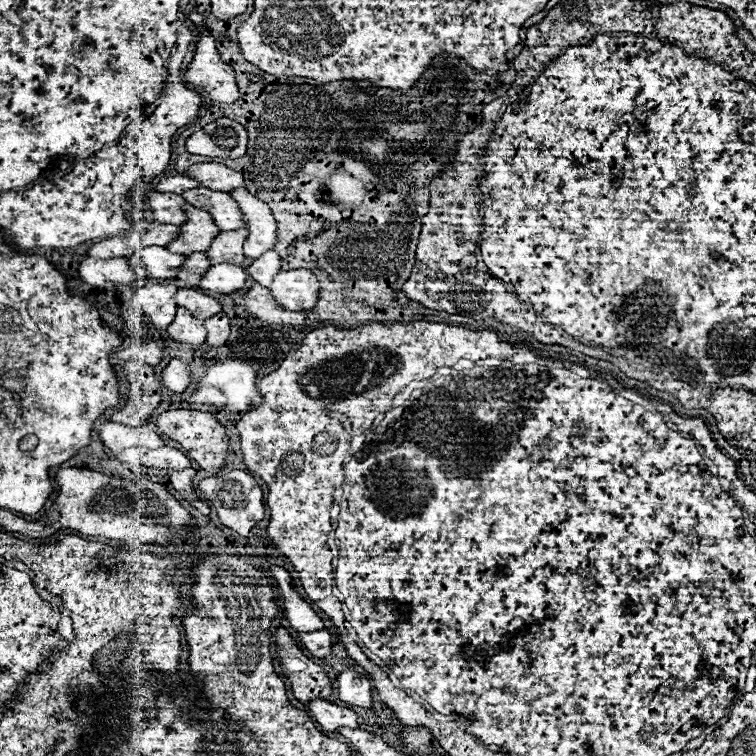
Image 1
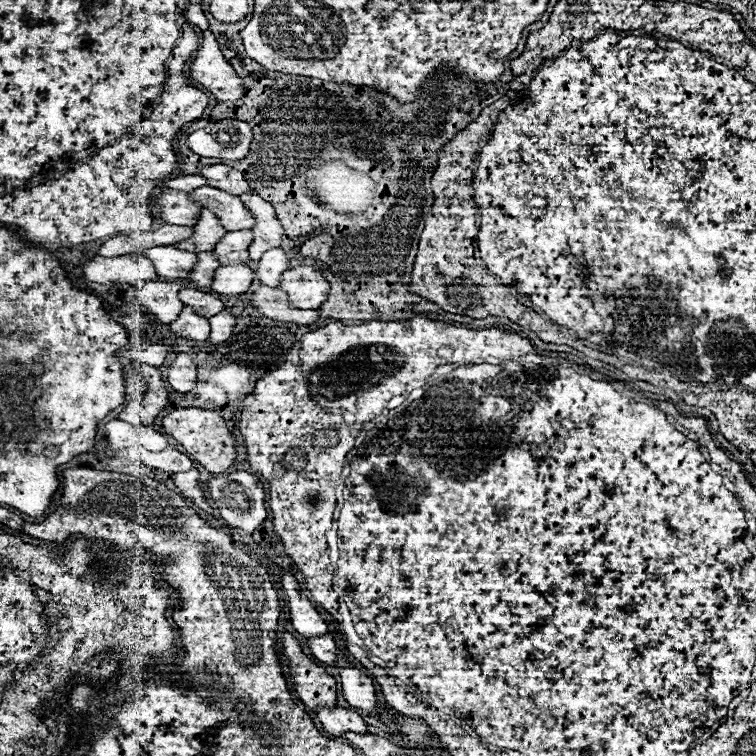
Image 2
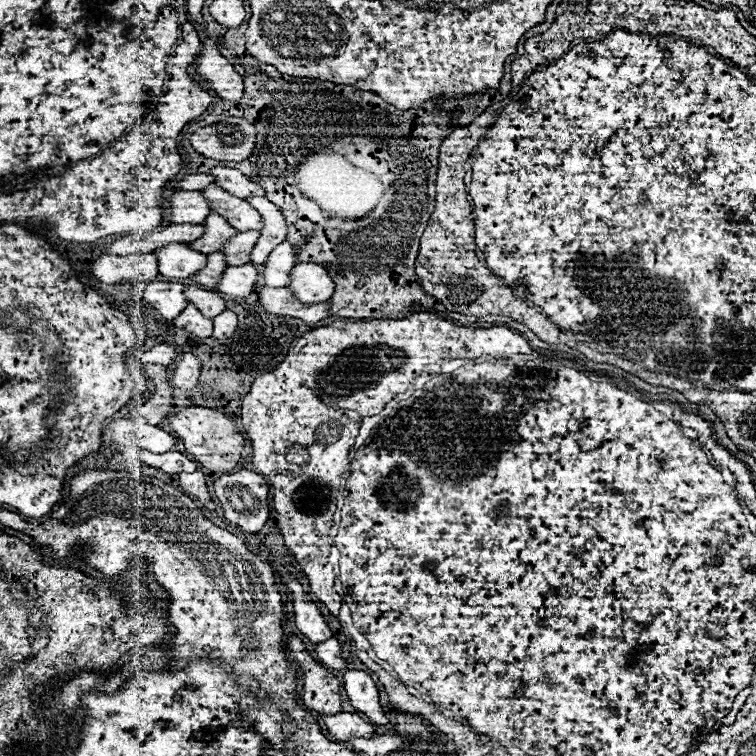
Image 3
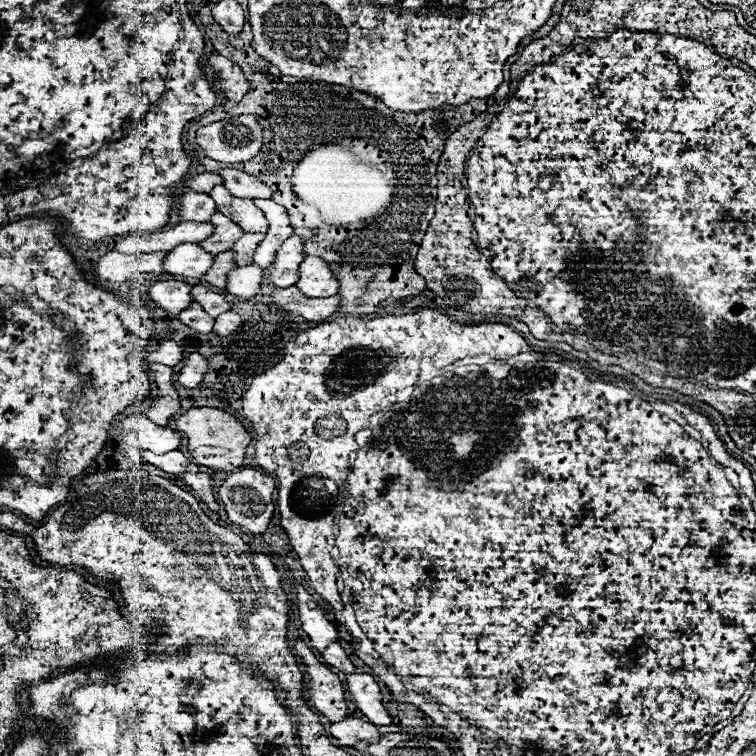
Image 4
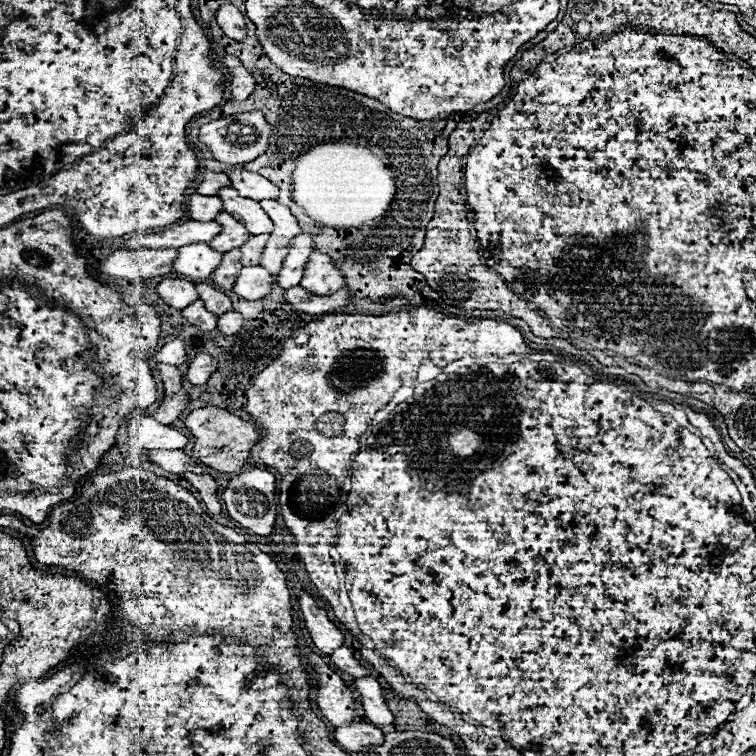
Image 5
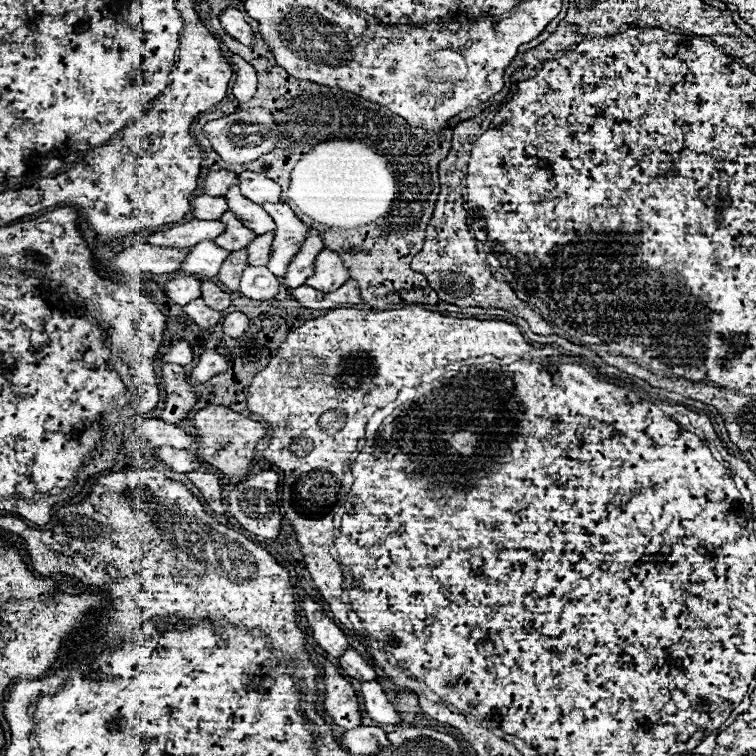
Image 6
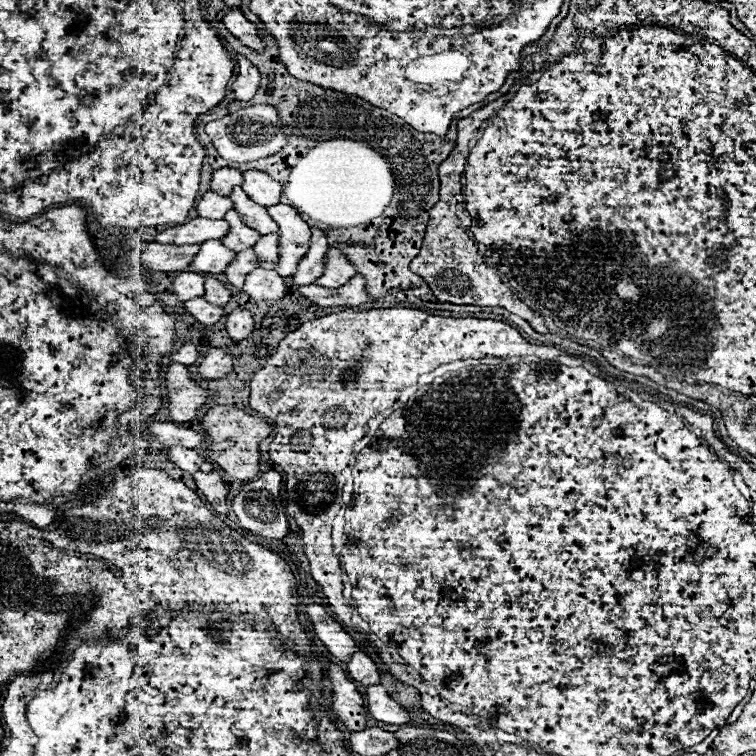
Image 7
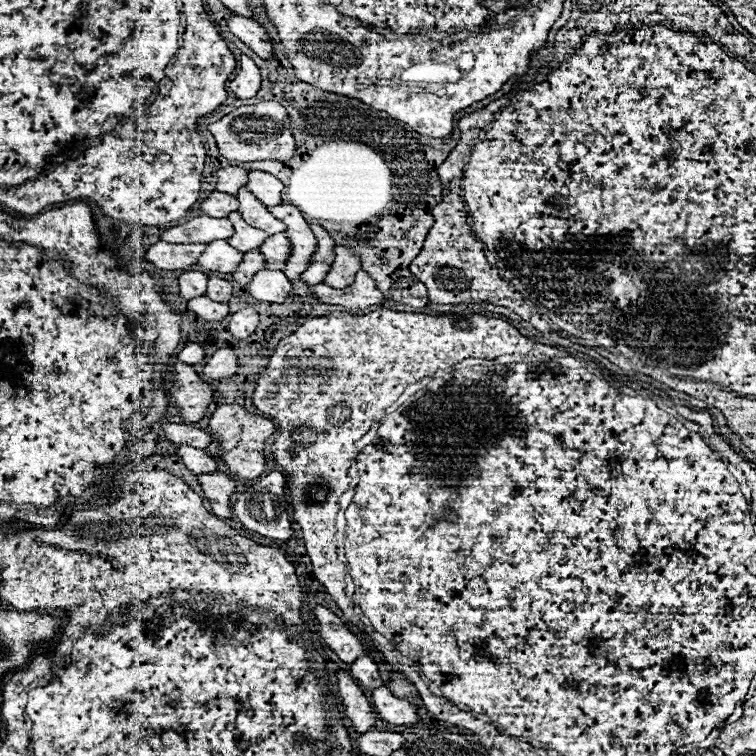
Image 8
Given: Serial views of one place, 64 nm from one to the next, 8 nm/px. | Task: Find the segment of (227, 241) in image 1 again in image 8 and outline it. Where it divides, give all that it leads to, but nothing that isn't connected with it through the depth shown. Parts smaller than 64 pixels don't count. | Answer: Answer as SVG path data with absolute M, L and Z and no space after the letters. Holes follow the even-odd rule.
M284 232L270 236L262 246L260 252L266 258L266 268L268 270L282 270L284 268L284 260L288 260L288 252L292 244L288 244L288 236L284 236Z

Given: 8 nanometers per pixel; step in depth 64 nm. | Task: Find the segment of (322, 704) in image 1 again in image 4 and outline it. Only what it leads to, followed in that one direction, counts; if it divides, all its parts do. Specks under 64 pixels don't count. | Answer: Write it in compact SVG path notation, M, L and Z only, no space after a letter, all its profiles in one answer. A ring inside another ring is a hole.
M348 716L342 722L330 724L330 734L340 742L340 746L354 746L356 742L374 744L376 740L380 740L378 726L354 716Z

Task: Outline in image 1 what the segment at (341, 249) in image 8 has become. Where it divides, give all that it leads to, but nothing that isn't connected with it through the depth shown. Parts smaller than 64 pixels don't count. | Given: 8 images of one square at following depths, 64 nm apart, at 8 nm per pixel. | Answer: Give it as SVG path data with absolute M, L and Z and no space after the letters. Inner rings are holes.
M300 268L280 272L272 280L270 290L286 310L300 312L300 310L312 310L316 306L320 282L310 270Z

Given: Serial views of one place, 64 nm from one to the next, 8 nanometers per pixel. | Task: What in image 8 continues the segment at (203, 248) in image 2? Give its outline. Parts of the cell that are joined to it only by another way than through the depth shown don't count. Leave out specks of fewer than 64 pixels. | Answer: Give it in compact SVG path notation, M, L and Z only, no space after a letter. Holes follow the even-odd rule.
M230 212L228 214L230 222L234 224L234 236L228 238L228 242L240 250L240 252L252 252L258 250L260 244L264 244L264 240L270 236L266 232L260 232L258 228L252 228L248 222L244 222L244 218L238 212Z

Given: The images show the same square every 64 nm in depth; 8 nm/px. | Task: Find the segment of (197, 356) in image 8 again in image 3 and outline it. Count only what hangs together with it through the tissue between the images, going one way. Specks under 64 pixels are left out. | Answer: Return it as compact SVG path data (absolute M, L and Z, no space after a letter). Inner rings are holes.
M158 344L158 346L150 348L148 352L136 352L136 356L146 364L170 366L178 358L178 352L176 352L176 348L172 344Z

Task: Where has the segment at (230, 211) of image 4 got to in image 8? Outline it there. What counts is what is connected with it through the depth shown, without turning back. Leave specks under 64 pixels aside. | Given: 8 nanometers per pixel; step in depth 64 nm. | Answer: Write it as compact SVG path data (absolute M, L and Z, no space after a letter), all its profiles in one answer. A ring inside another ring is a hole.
M240 188L238 192L238 200L240 200L240 214L242 218L252 224L254 228L260 228L268 234L276 234L276 232L284 232L284 222L276 220L264 204L260 204L260 200L256 200L256 196L252 196L252 192L248 192L246 188Z

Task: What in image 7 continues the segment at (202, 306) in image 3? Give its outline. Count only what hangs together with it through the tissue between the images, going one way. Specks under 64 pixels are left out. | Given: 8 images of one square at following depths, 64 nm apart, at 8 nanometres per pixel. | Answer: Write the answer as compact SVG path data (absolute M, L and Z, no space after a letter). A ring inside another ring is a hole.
M206 278L206 294L204 294L204 298L208 302L218 304L218 306L226 306L230 296L232 296L232 292L226 288L226 284L222 284L216 278Z

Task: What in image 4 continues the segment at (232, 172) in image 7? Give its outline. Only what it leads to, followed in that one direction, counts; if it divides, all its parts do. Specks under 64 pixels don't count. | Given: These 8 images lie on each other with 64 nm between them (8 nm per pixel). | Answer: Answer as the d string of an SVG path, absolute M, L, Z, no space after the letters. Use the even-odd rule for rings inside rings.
M202 172L186 182L186 188L194 192L204 192L204 194L212 192L214 186L220 186L220 174L212 174L212 172Z

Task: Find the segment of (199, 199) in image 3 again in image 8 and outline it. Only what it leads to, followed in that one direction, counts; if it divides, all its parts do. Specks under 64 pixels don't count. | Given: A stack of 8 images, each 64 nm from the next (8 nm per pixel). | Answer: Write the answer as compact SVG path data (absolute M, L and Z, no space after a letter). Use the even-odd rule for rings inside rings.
M212 192L204 202L202 202L202 212L214 218L224 218L228 216L228 212L236 212L240 208L240 202L236 200L236 196L230 194L222 194L222 192Z

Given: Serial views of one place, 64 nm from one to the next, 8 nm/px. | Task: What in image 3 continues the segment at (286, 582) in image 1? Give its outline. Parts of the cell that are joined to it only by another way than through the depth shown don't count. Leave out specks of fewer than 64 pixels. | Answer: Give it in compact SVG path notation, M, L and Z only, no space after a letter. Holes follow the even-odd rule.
M290 582L288 584L290 592L294 594L294 610L296 610L296 626L300 628L300 632L312 642L312 644L320 644L328 638L332 638L332 630L328 628L328 624L322 618L322 612L318 610L318 606L310 600L310 596L302 590L300 582Z

